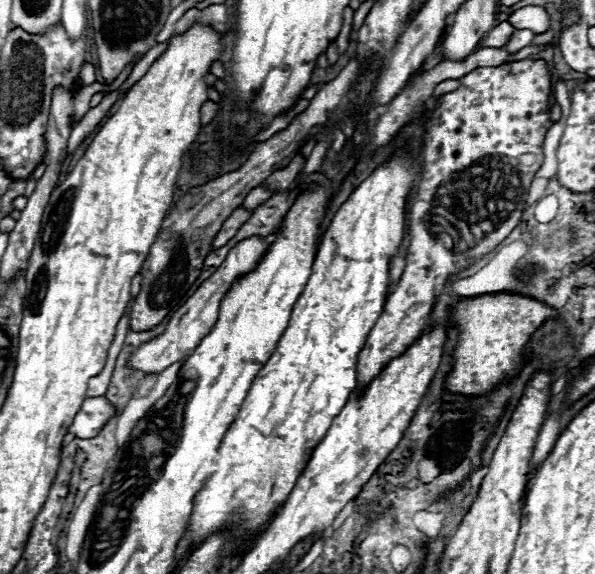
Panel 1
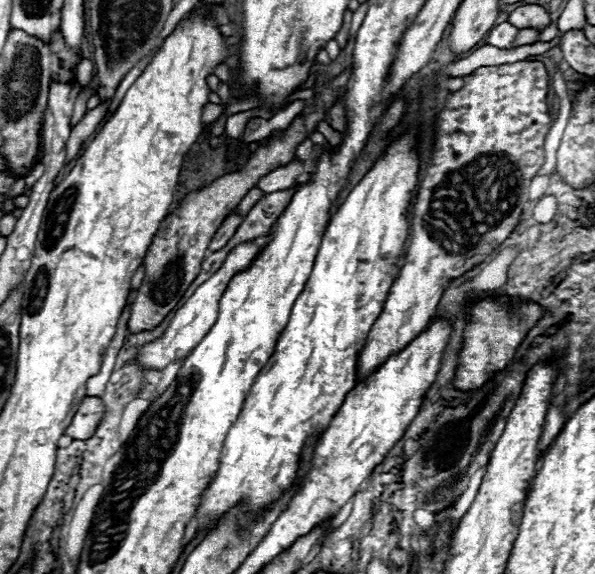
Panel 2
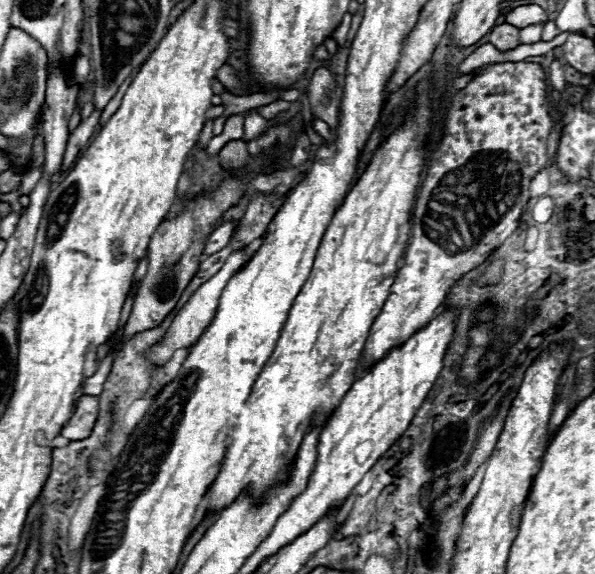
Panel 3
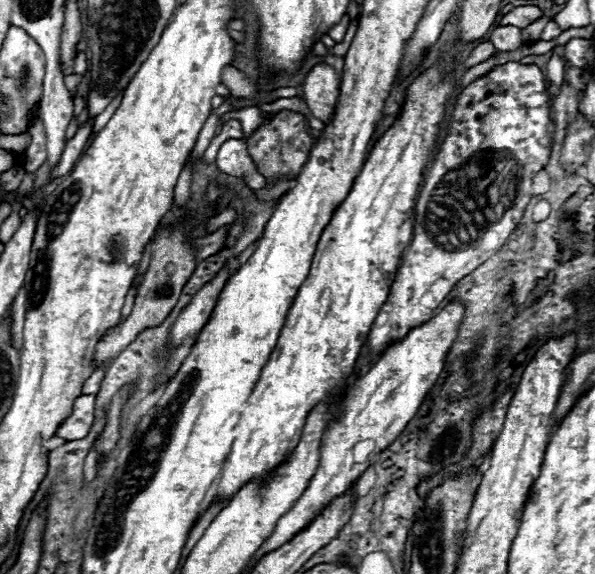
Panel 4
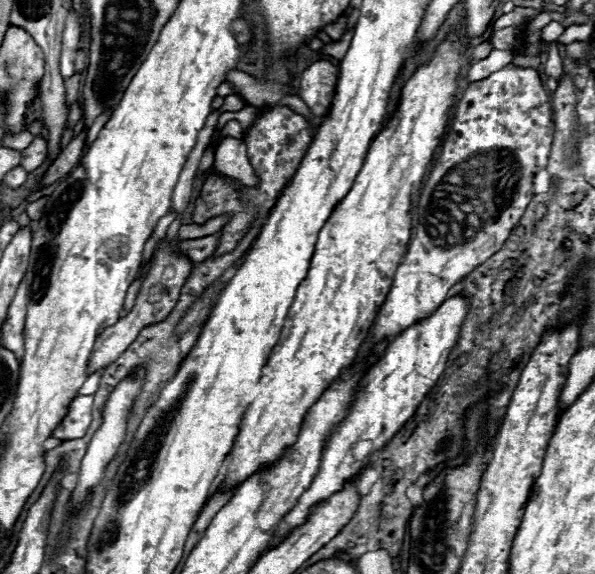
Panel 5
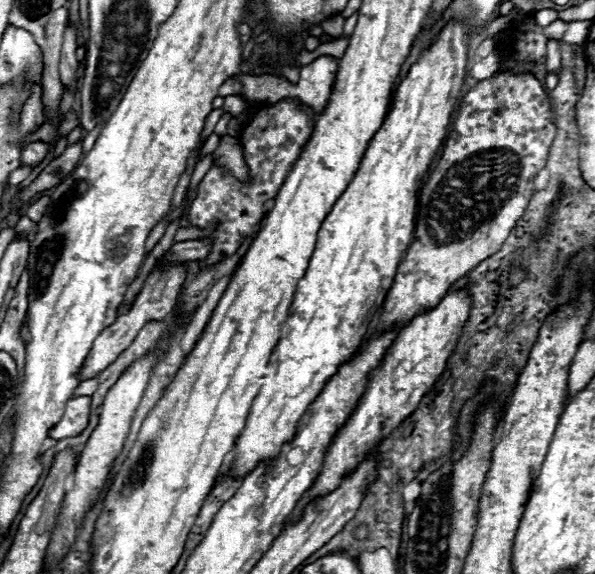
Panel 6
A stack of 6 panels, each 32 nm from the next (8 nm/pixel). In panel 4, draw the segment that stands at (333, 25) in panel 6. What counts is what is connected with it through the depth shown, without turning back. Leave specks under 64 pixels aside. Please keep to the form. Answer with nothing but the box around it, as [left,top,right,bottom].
[330,14,350,42]

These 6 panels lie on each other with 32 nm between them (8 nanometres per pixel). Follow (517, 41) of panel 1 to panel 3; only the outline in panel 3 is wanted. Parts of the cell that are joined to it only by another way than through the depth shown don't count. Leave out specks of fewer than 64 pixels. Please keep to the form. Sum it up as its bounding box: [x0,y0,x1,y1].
[520,24,542,44]

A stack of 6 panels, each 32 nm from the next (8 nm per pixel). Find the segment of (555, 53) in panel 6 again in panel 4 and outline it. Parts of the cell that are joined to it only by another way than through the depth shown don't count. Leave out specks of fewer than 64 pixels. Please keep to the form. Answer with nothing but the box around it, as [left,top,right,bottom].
[546,54,564,88]

